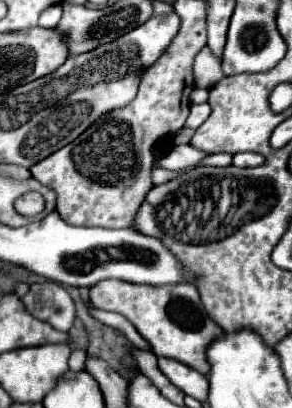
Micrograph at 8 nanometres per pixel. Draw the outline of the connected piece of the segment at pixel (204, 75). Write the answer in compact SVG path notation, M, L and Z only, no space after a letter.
M203 48L193 62L193 80L197 88L213 88L217 82L221 82L225 78L223 70L221 70L221 62L213 60L213 54L207 52L207 48Z

